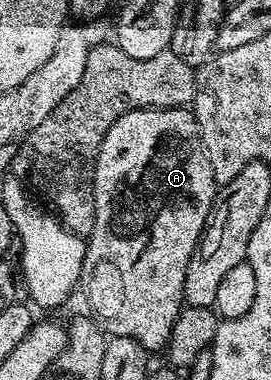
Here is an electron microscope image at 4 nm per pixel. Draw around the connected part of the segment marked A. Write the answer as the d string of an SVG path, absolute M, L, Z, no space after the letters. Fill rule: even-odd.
M190 107L186 108L138 108L129 114L121 114L113 126L105 134L101 142L101 150L97 154L95 163L95 225L89 239L86 241L87 253L83 263L83 275L81 277L81 293L87 299L90 315L99 323L99 327L107 333L108 337L124 336L133 338L148 353L166 349L173 322L184 307L183 287L185 286L185 270L195 253L195 247L203 236L203 230L207 227L207 220L211 217L211 208L215 204L217 185L213 178L213 170L209 166L209 158L203 149L203 143L199 137L199 127L195 121L195 113Z

